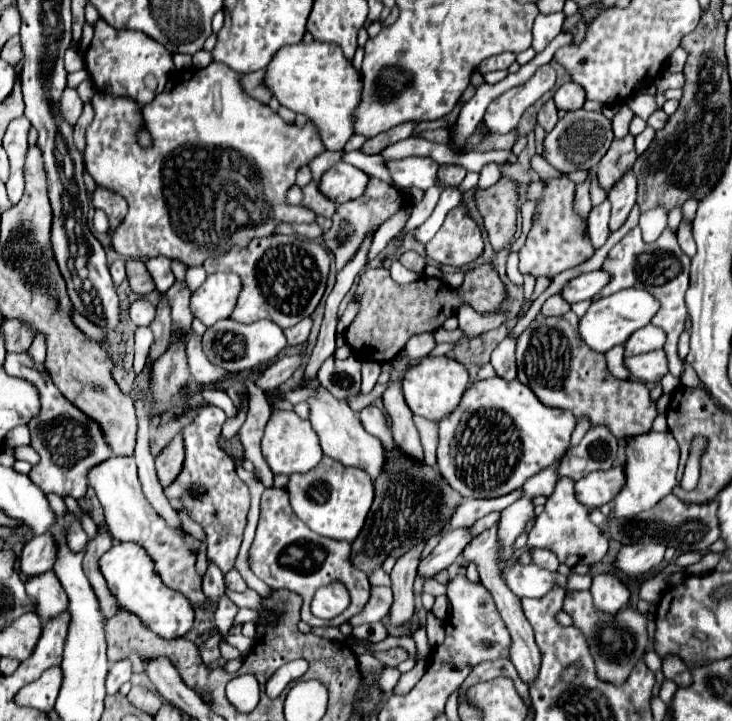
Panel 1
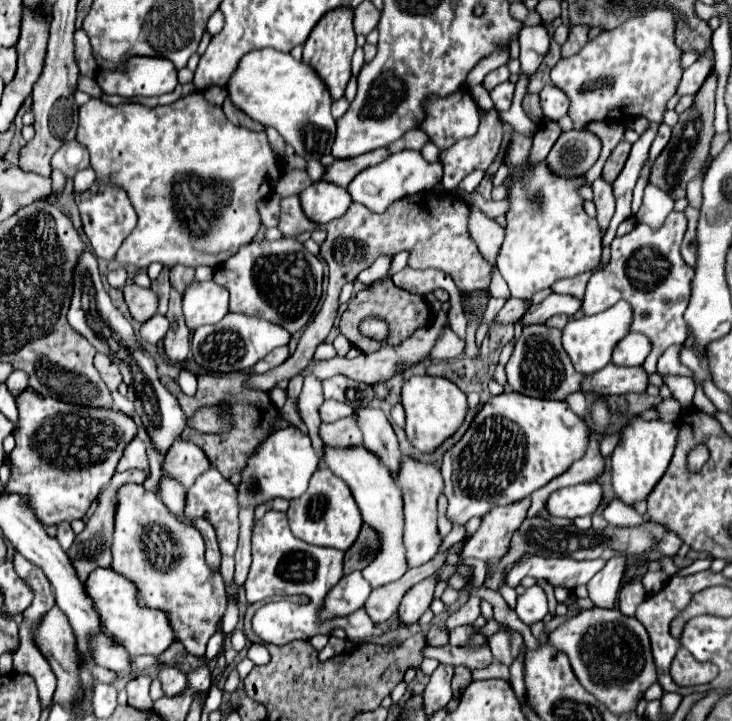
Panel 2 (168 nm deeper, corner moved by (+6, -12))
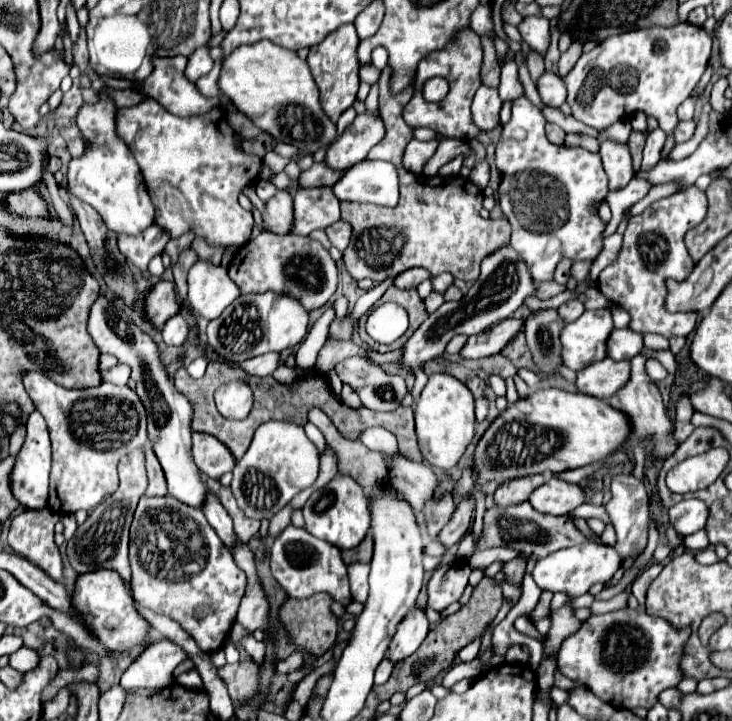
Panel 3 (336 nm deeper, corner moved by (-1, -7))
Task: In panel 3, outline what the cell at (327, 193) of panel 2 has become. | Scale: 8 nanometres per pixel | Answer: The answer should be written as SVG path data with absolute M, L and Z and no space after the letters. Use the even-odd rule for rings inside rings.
M300 187L294 193L294 227L292 233L308 235L314 229L326 229L340 219L340 201L332 187Z

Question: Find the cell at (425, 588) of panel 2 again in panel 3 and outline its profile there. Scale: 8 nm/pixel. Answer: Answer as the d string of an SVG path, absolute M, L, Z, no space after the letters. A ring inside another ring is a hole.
M414 605L414 609L410 609L410 615L406 615L406 619L402 619L402 623L398 625L398 631L388 649L390 659L396 663L412 655L426 639L426 635L428 635L426 609L420 609L418 605Z

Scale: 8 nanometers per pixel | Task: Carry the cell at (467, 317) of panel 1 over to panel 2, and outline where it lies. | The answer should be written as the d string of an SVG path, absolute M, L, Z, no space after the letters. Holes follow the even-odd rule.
M511 298L501 312L497 314L497 322L505 322L505 324L515 324L527 310L531 308L531 300L521 300L521 298Z

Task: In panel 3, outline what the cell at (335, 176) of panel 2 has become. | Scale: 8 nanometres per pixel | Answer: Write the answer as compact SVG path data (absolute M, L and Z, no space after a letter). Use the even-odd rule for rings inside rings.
M314 163L308 171L300 173L300 187L322 187L322 185L332 187L334 183L338 183L342 173L344 171L334 171L326 163Z

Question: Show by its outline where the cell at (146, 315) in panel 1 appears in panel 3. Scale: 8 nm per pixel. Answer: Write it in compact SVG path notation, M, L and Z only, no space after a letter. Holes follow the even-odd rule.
M182 313L174 315L164 327L162 327L162 339L166 345L182 345L190 337L190 323L184 319Z

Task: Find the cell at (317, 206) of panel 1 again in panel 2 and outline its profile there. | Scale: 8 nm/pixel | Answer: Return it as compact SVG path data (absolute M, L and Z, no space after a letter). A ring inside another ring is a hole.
M287 196L287 198L281 198L281 214L279 214L277 228L285 238L293 238L301 232L313 230L315 224L311 224L311 220L303 216L303 210L299 208L299 198Z

